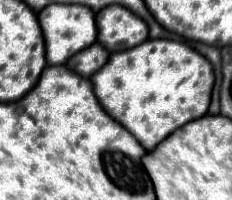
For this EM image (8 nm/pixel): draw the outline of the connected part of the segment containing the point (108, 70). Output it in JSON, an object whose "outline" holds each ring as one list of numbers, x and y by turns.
{"outline":[[146,40,136,48,114,52,112,60,92,76,102,108,146,150,154,150,166,136,208,112,214,86,212,64,184,42]]}

